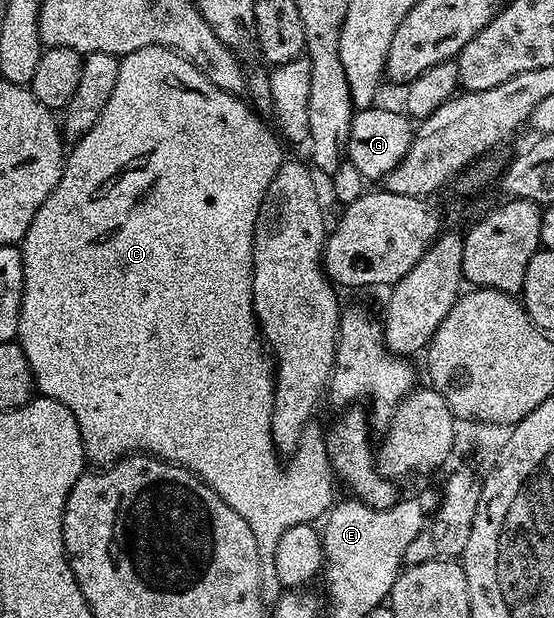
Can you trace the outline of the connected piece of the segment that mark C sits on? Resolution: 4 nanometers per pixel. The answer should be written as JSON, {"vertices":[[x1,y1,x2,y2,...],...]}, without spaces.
{"vertices":[[143,47,120,59,118,81,114,84,114,93,110,93,110,101,106,101,98,121,94,121,94,129,90,129,90,133,86,133,71,144,64,161,64,172,58,181,58,185,54,185,50,197,46,197,46,201,42,201,38,213,34,213,34,221,30,221,30,229,26,229,24,238,18,244,22,253,24,292,22,293,22,317,18,317,16,339,20,344,22,353,26,353,26,361,32,370,32,382,35,390,43,398,57,399,62,405,66,405,66,409,70,409,74,413,82,433,87,462,92,465,111,465,117,459,127,456,129,453,143,453,145,455,154,455,156,458,163,459,169,463,177,463,178,466,184,467,187,471,194,472,205,485,210,489,214,489,214,493,218,493,218,497,222,497,222,501,226,501,226,505,230,505,230,509,234,509,234,513,238,513,238,517,242,517,242,521,246,521,246,525,250,525,250,533,254,533,254,541,258,541,260,589,264,593,265,600,275,601,282,594,278,573,274,569,274,549,278,549,278,540,282,537,282,533,286,533,286,529,290,529,293,525,302,525,303,523,315,524,317,522,316,519,320,521,325,518,329,508,334,503,334,497,332,497,334,472,332,462,328,456,326,431,325,428,319,427,319,422,313,421,304,426,304,436,300,438,300,444,296,446,295,451,292,452,290,458,285,462,289,463,285,465,284,471,280,468,281,456,272,443,272,410,274,409,276,376,274,374,273,360,266,354,266,343,260,334,256,308,252,302,252,250,254,249,254,225,258,221,258,209,266,197,266,189,270,189,270,181,274,181,281,163,285,162,286,155,284,155,283,149,280,148,281,140,278,138,277,132,271,126,268,128,250,108,244,107,244,101,243,98,232,95,229,91,223,91,218,85,211,83,191,61,176,54,171,47]]}

